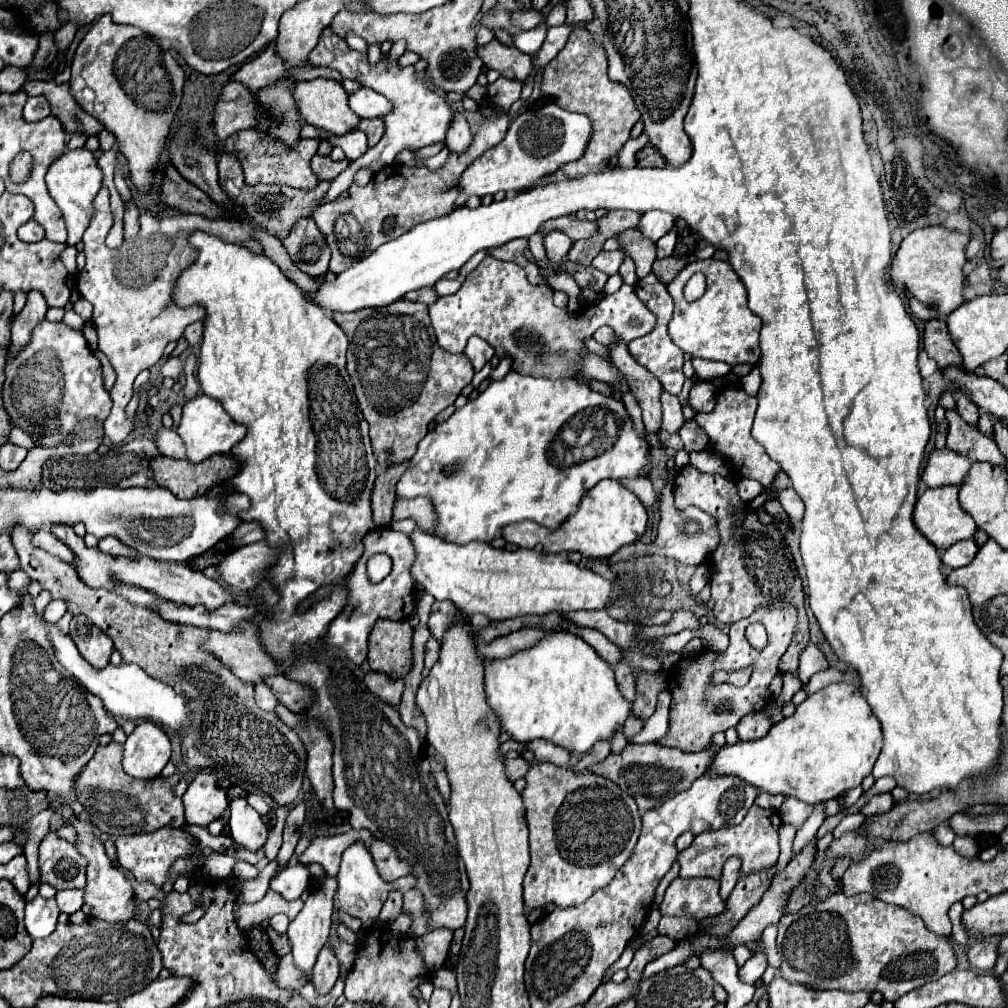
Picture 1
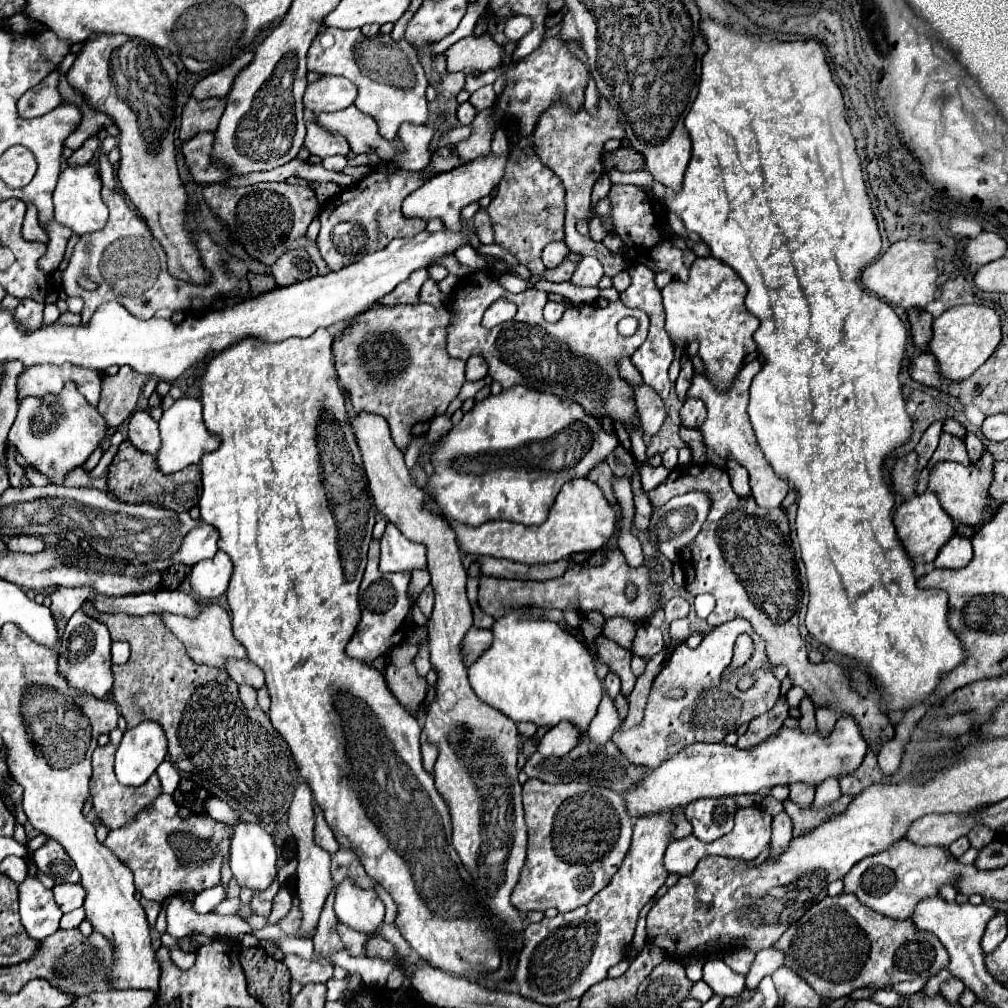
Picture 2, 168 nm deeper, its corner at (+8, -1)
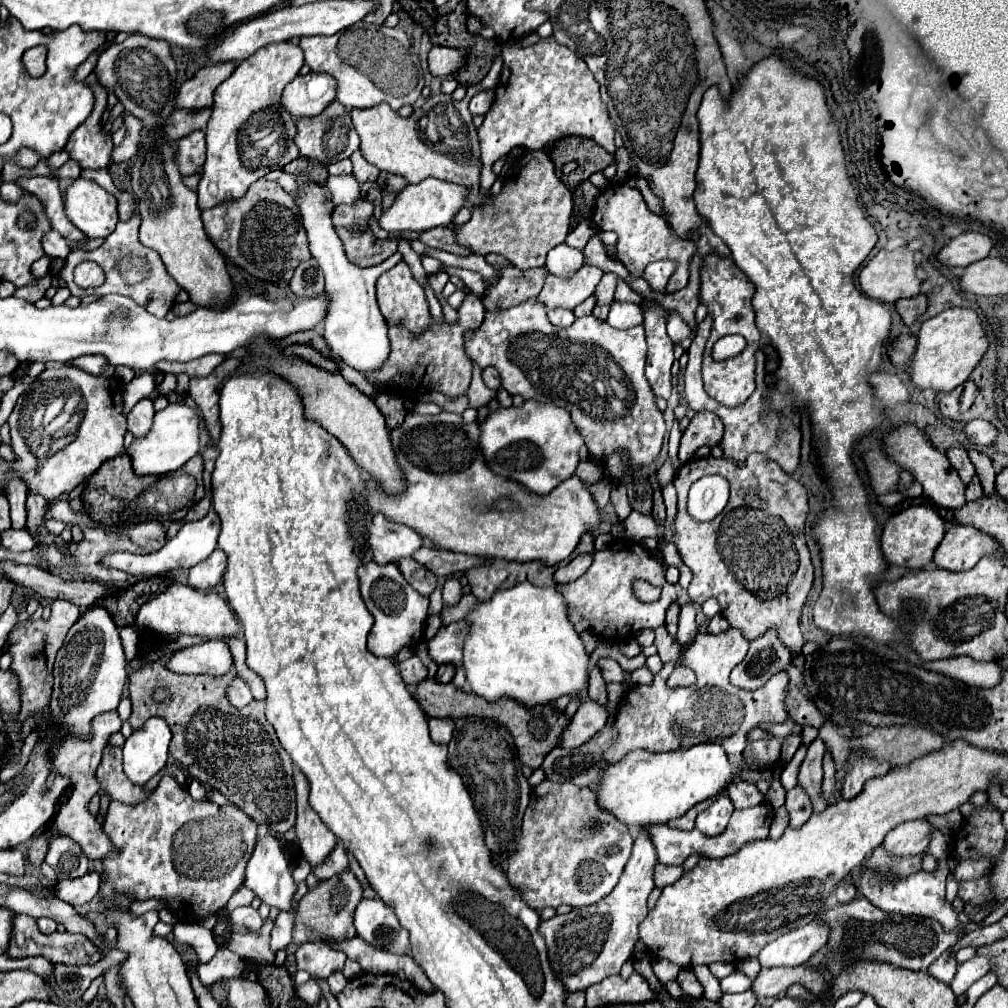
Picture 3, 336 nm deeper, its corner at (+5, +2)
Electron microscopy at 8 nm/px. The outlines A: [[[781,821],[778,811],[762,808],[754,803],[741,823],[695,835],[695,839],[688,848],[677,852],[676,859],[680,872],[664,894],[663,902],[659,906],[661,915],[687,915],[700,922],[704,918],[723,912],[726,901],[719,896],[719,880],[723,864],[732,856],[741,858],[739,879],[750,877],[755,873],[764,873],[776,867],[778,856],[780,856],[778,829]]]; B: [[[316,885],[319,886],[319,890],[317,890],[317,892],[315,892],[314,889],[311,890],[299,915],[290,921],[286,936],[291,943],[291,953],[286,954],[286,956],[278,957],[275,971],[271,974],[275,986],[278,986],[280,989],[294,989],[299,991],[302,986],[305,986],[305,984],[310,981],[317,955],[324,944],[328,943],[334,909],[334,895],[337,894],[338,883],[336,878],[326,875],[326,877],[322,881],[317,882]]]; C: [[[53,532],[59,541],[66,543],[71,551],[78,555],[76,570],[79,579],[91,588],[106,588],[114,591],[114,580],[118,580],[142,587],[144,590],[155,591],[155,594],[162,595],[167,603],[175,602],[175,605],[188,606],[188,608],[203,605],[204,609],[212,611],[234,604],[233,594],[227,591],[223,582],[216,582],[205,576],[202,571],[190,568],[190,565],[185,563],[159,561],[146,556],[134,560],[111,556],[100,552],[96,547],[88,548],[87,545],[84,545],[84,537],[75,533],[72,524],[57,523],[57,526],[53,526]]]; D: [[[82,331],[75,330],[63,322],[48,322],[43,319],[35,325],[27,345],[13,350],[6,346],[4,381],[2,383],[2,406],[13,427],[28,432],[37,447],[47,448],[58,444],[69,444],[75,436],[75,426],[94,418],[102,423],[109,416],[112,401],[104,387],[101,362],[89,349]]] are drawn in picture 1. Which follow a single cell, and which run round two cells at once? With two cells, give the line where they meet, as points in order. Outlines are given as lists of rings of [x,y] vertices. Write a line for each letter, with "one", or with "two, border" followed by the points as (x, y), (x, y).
A: two, border (678, 877), (708, 876), (718, 881)
B: two, border (290, 953), (293, 964), (305, 976), (309, 977)
C: one
D: one

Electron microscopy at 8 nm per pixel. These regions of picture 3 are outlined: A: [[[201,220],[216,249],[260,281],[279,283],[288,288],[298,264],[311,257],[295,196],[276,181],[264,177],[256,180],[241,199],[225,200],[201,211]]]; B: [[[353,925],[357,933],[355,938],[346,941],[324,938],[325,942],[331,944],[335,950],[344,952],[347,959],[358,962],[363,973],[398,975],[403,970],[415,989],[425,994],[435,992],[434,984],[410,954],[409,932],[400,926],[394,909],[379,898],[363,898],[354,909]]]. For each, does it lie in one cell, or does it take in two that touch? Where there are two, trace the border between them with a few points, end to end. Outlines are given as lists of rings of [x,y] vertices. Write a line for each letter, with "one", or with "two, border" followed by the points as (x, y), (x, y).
A: one
B: two, border (356, 935), (367, 943), (371, 943), (376, 947), (382, 947), (394, 954), (409, 954)

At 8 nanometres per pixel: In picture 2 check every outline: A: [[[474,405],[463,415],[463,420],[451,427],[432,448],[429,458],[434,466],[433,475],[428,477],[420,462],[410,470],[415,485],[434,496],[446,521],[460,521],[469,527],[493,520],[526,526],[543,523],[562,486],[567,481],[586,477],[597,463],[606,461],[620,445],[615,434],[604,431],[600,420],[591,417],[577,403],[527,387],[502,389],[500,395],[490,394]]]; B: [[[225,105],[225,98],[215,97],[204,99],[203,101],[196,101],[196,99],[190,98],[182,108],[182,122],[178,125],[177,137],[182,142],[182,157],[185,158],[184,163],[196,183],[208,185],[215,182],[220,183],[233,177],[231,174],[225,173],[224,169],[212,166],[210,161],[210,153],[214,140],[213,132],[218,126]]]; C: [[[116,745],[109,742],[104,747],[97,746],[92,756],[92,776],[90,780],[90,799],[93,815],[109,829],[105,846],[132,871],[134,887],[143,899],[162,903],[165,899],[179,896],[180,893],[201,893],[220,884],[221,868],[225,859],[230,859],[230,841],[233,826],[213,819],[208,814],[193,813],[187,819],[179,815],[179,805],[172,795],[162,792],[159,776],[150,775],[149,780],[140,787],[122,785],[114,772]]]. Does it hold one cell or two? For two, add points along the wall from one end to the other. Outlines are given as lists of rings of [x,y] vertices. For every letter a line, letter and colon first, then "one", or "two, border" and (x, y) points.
A: one
B: two, border (212, 132), (201, 131), (182, 142)
C: two, border (161, 791), (130, 820), (117, 828), (109, 830)

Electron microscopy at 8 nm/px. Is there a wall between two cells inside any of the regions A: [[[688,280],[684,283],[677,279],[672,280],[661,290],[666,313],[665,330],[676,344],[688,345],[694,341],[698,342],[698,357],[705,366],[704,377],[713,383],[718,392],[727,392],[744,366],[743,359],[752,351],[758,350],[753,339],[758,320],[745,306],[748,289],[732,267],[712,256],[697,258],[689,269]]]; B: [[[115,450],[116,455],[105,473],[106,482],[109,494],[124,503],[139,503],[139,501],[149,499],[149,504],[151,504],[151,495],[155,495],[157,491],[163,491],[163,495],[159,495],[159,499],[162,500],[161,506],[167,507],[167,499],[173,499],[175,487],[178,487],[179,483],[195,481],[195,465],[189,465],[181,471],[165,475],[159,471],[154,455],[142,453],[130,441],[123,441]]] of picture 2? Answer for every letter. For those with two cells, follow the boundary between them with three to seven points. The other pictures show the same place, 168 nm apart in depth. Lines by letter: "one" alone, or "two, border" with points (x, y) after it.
A: one
B: one

